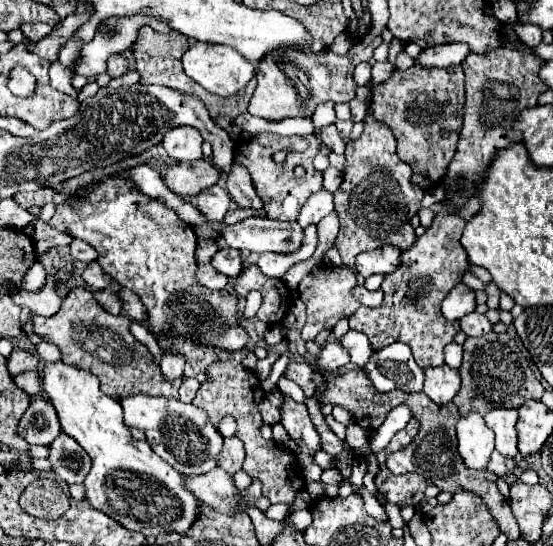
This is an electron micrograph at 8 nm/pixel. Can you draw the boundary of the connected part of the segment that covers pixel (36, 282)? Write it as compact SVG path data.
M35 264L29 268L29 272L25 272L25 280L21 284L23 290L29 290L29 292L39 292L45 284L45 268L43 264Z

